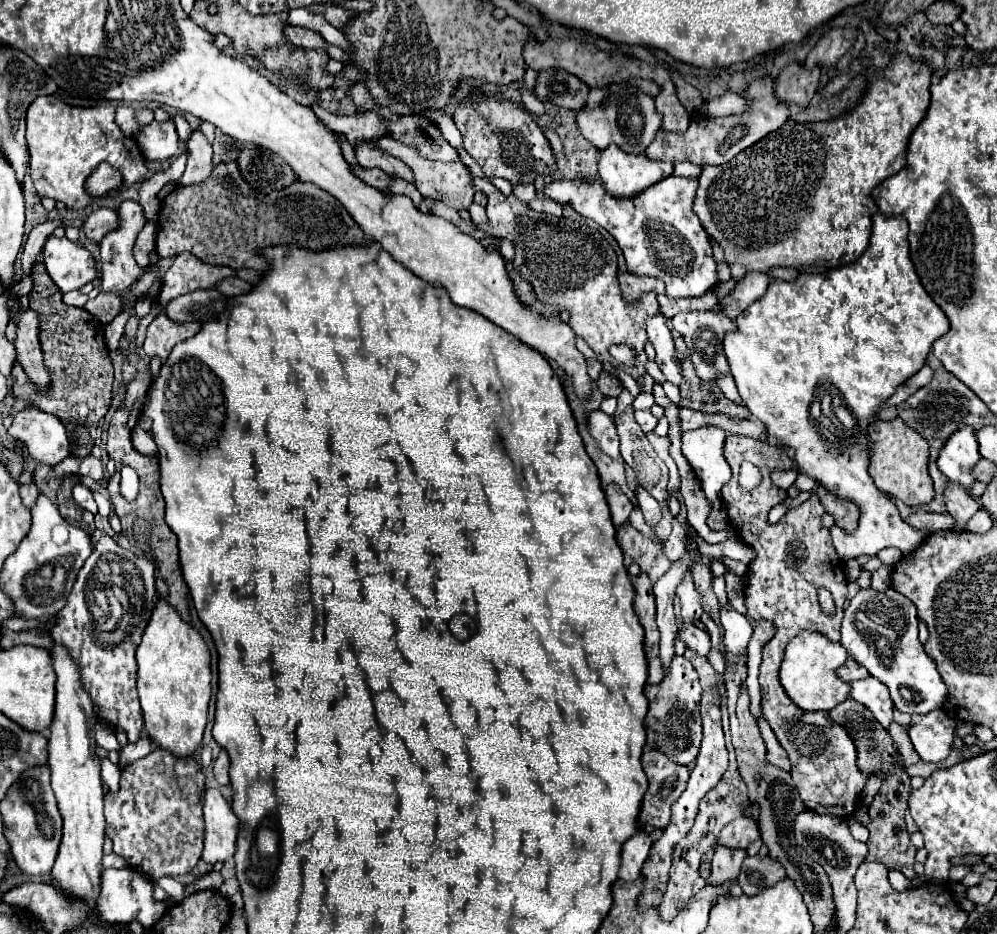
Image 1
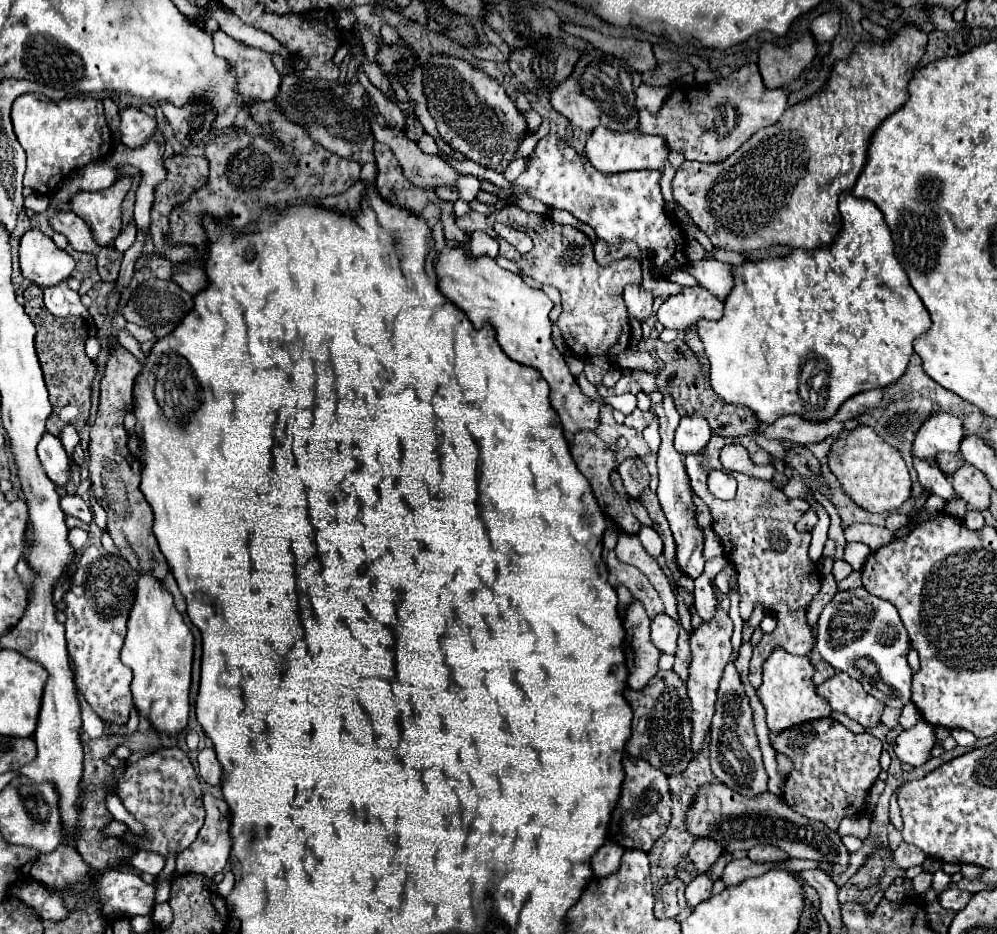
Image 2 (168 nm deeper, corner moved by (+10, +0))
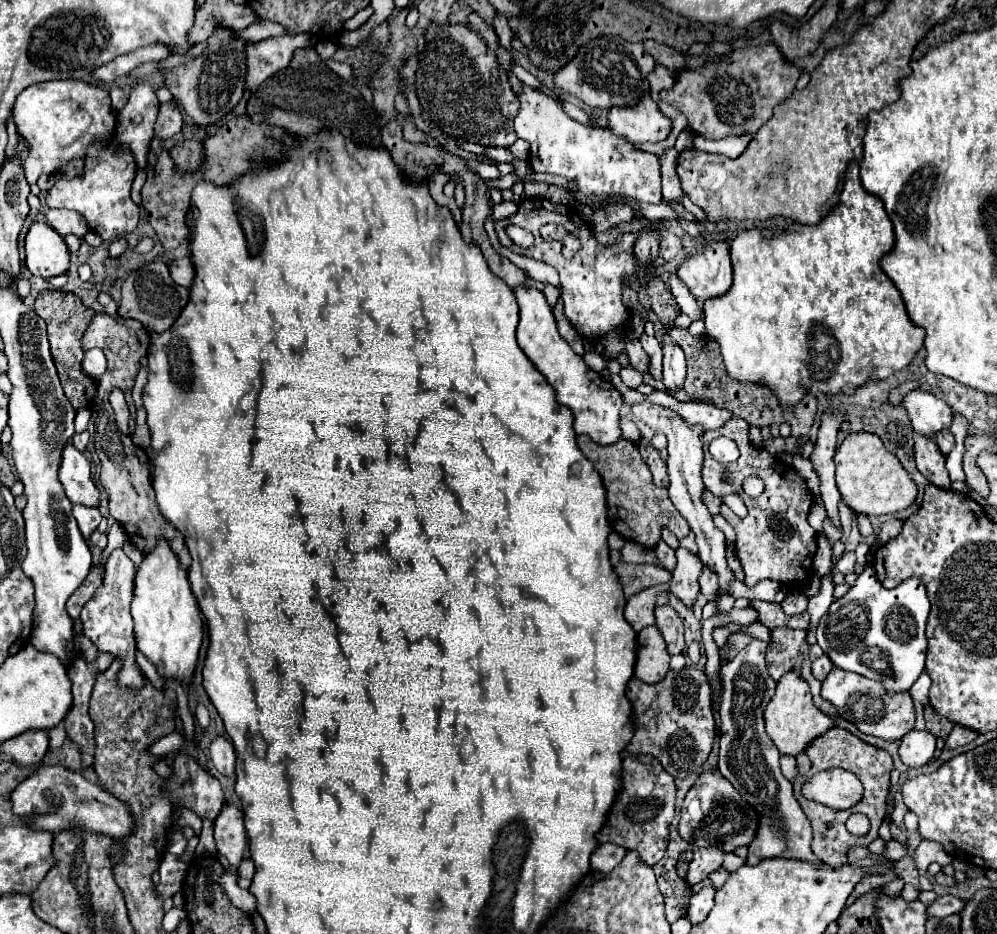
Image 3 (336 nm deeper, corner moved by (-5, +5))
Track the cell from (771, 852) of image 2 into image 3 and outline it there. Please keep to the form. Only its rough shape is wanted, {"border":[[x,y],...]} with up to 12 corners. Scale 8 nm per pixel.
{"border":[[753,640],[721,676],[719,772],[755,808],[747,864],[811,852],[763,710],[777,682]]}

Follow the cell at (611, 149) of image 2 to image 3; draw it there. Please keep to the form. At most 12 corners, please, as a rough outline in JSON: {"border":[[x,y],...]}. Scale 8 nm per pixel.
{"border":[[647,92],[611,108],[607,128],[630,143],[657,143],[671,120]]}

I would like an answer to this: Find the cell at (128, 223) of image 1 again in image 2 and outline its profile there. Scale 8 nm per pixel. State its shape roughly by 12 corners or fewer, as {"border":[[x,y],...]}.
{"border":[[130,177],[110,189],[82,191],[72,211],[90,225],[100,247],[112,245],[122,229],[120,203]]}

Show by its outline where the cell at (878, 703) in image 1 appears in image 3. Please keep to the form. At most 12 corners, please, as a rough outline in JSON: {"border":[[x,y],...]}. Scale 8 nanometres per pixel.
{"border":[[833,668],[821,698],[889,742],[915,726],[909,692]]}

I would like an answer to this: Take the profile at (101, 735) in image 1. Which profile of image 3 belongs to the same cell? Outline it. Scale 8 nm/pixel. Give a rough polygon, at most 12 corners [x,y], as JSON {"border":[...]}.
{"border":[[173,732],[161,738],[151,752],[165,756],[179,752],[183,746],[183,736]]}

